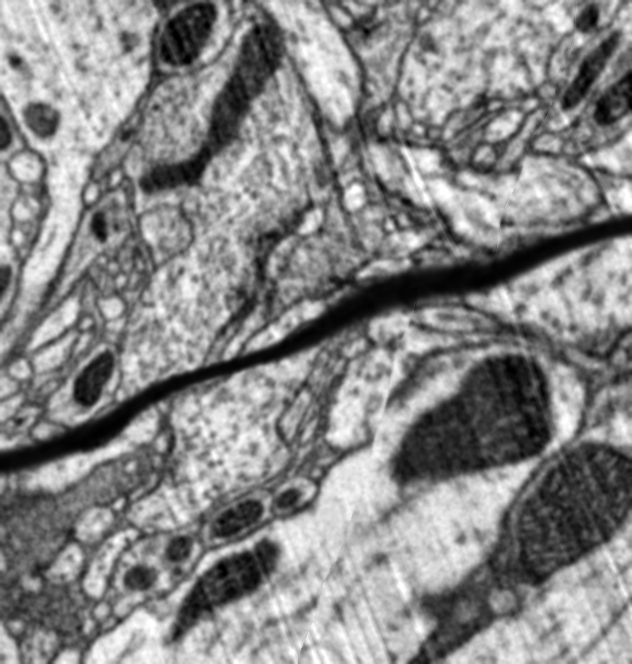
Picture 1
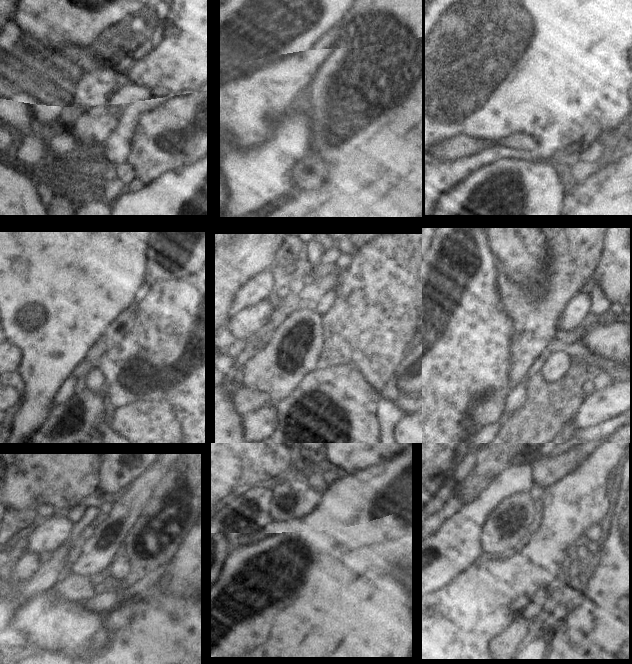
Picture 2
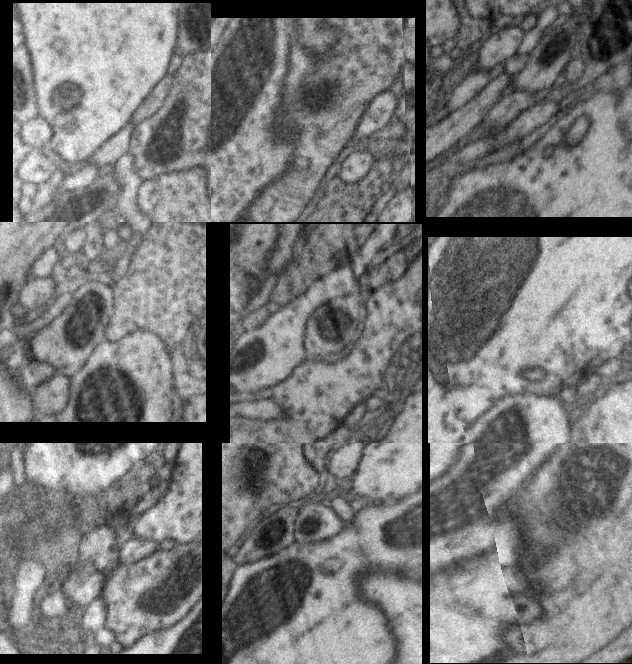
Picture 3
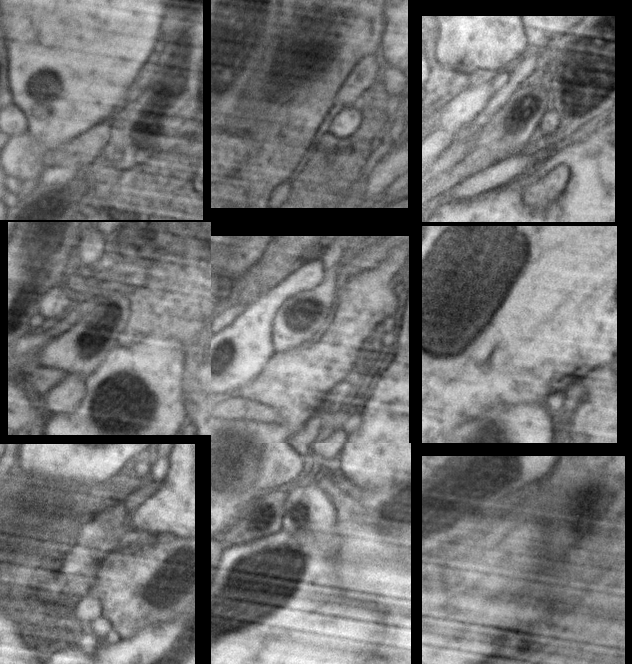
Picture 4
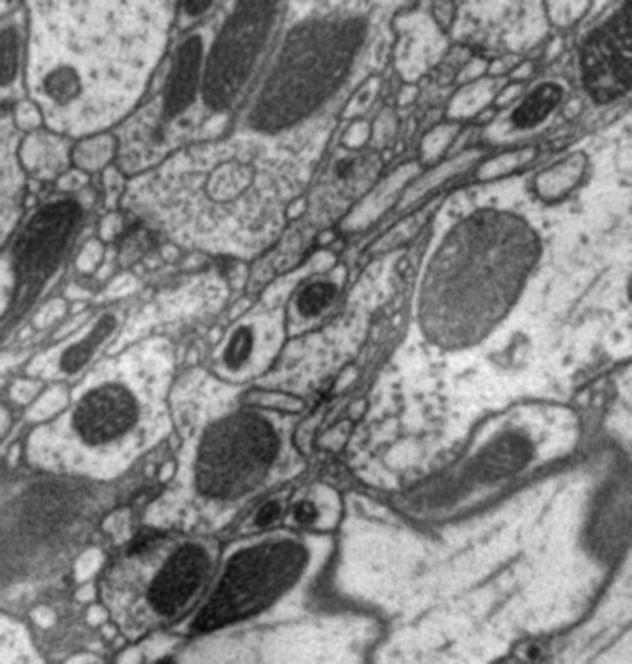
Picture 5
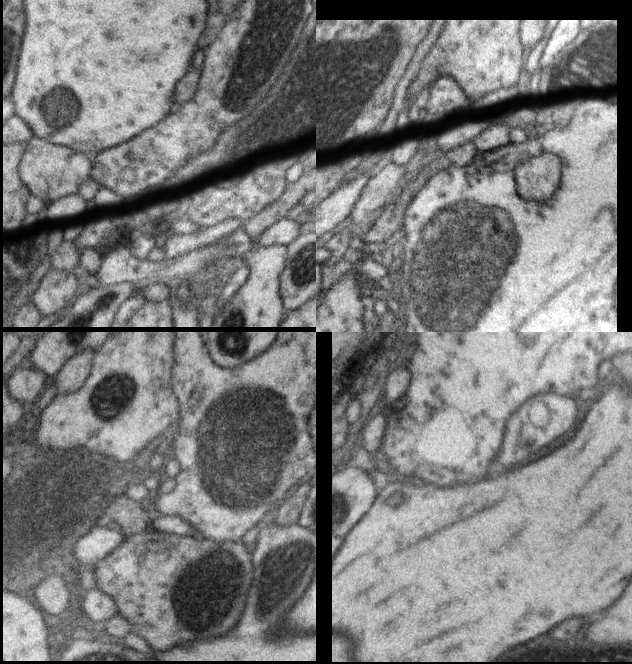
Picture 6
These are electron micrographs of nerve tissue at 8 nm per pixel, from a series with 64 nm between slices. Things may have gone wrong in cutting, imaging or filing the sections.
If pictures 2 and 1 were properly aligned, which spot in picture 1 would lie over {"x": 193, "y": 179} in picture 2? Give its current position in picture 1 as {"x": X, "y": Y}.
{"x": 163, "y": 613}

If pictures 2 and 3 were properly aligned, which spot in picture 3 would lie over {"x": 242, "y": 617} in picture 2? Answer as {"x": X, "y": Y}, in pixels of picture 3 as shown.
{"x": 242, "y": 640}

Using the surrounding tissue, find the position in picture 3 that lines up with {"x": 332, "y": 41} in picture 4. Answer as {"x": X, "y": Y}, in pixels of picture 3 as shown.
{"x": 346, "y": 79}

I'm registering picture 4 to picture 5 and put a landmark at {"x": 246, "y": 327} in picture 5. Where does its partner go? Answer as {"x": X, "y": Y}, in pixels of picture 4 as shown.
{"x": 231, "y": 339}

